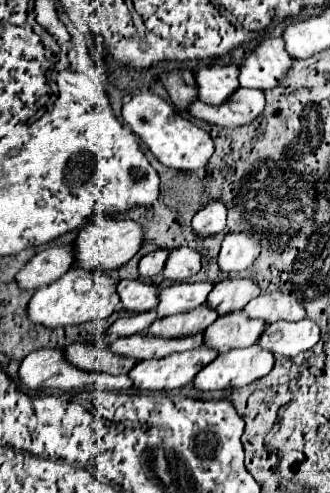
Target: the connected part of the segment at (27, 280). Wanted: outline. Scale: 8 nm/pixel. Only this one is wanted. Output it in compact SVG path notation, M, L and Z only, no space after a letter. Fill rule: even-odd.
M72 245L70 247L48 247L36 253L16 275L20 289L34 291L54 283L72 267Z

